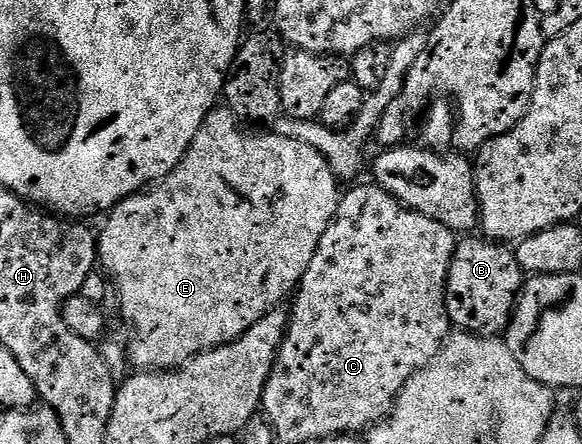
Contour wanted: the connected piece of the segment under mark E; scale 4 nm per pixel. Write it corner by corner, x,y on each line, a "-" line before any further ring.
215,108
203,120
203,128
195,136
193,143
187,148
183,160
160,182
144,189
140,194
132,194
124,198
118,206
108,211
104,219
105,227
97,238
97,257
100,265
110,274
112,285
117,287
120,302
119,314
125,317
127,325
133,329
133,339
129,342
129,358
136,369
141,372
172,370
178,364
190,362
208,350
219,348
223,344
231,344
251,328
251,324
259,324
263,316
278,309
285,297
296,291
301,284
301,277
311,264
311,256
315,256
315,248
319,248
319,240
323,232
333,223
339,201
339,179
328,164
328,160
315,148
309,147
299,140
288,139
274,132
267,134
244,134
237,130
238,119
227,108

